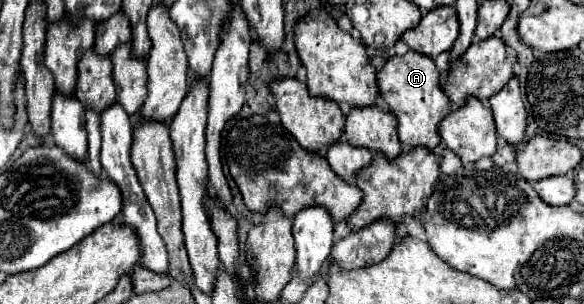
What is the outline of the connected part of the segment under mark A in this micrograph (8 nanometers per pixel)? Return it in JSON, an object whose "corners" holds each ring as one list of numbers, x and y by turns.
{"corners":[[415,51,395,55,377,71,377,85,389,111,397,119,399,141,407,147,435,149,439,143,439,123,449,113,449,99,441,89,441,71,433,59]]}

